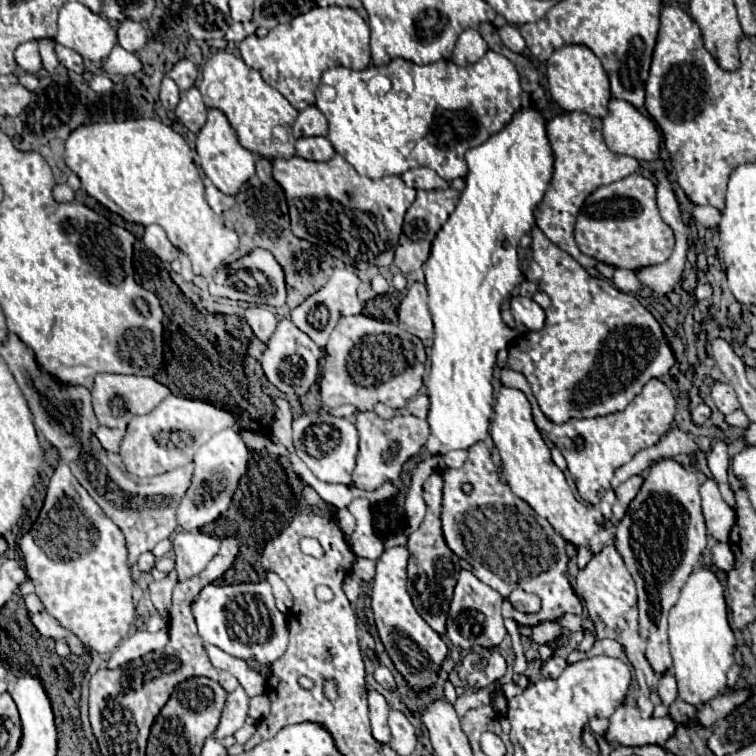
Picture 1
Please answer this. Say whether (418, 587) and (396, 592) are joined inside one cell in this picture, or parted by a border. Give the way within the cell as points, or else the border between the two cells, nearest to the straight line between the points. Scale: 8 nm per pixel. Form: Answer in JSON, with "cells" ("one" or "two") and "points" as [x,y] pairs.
{"cells":"two","points":[[406,547],[410,552],[407,590],[413,601],[413,606],[421,615],[421,618],[439,636],[445,638]]}

